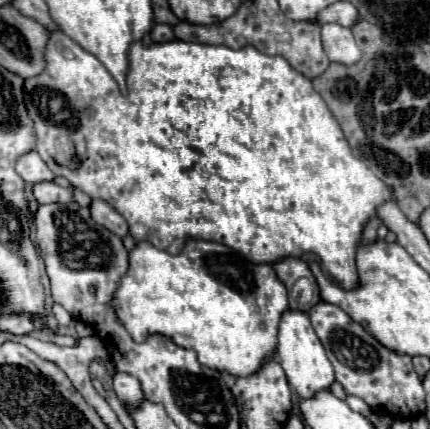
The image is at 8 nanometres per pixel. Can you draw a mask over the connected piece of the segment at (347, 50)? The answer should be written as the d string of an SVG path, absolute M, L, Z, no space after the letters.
M322 24L322 46L332 62L354 64L360 60L360 48L350 28L340 24Z

